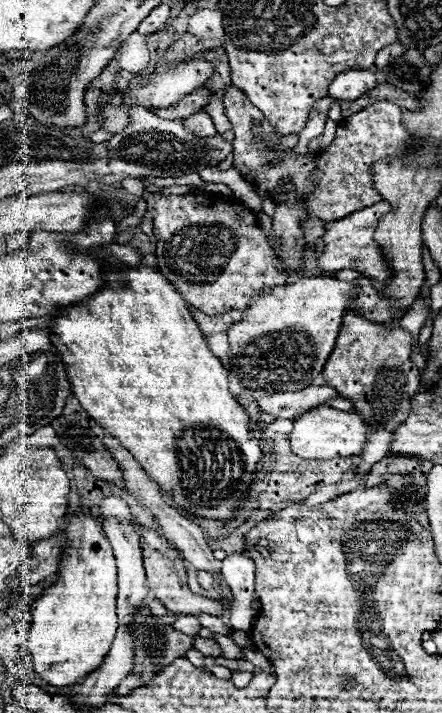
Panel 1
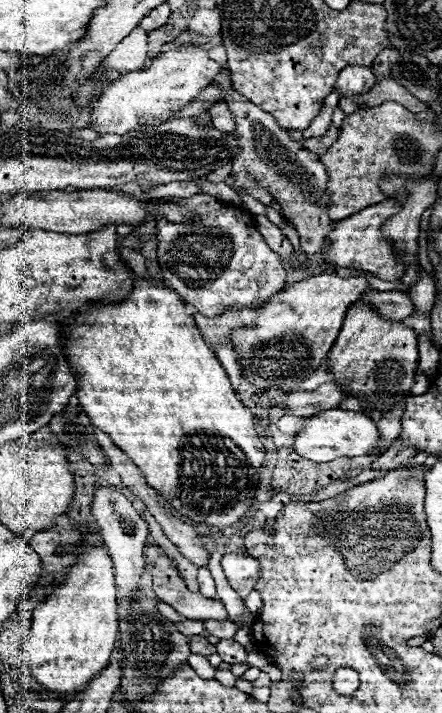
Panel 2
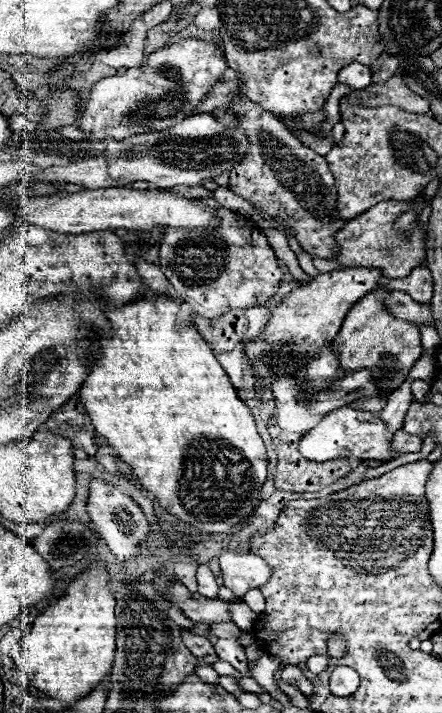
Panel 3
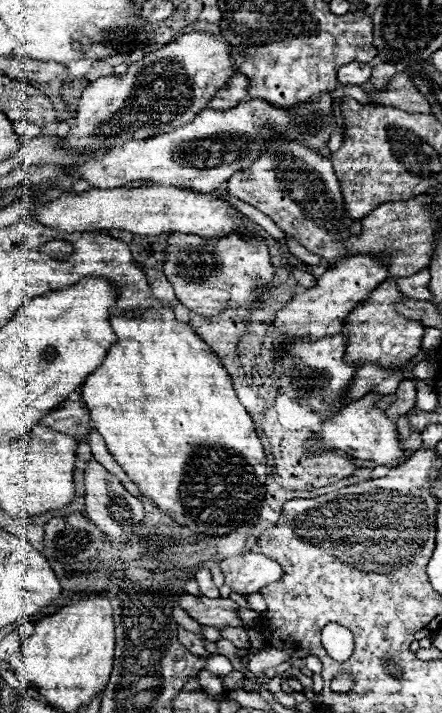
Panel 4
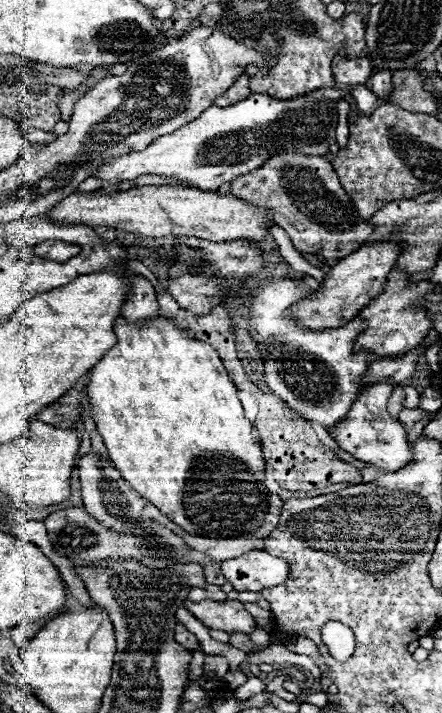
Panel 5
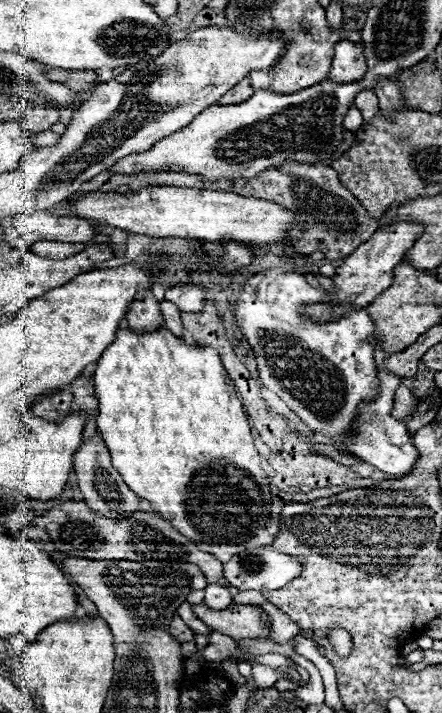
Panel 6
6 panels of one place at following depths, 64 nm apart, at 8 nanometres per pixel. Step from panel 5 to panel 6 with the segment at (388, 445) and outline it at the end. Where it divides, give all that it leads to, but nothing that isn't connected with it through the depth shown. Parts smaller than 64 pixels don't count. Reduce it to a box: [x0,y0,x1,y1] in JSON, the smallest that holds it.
[344,370,418,476]

